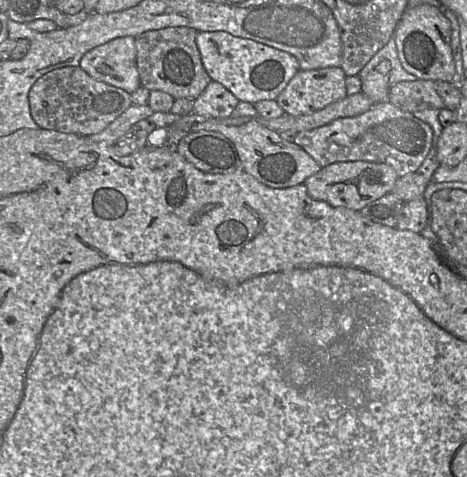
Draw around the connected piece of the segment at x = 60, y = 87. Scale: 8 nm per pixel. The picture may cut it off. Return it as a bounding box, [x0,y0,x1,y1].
[29,66,131,137]

